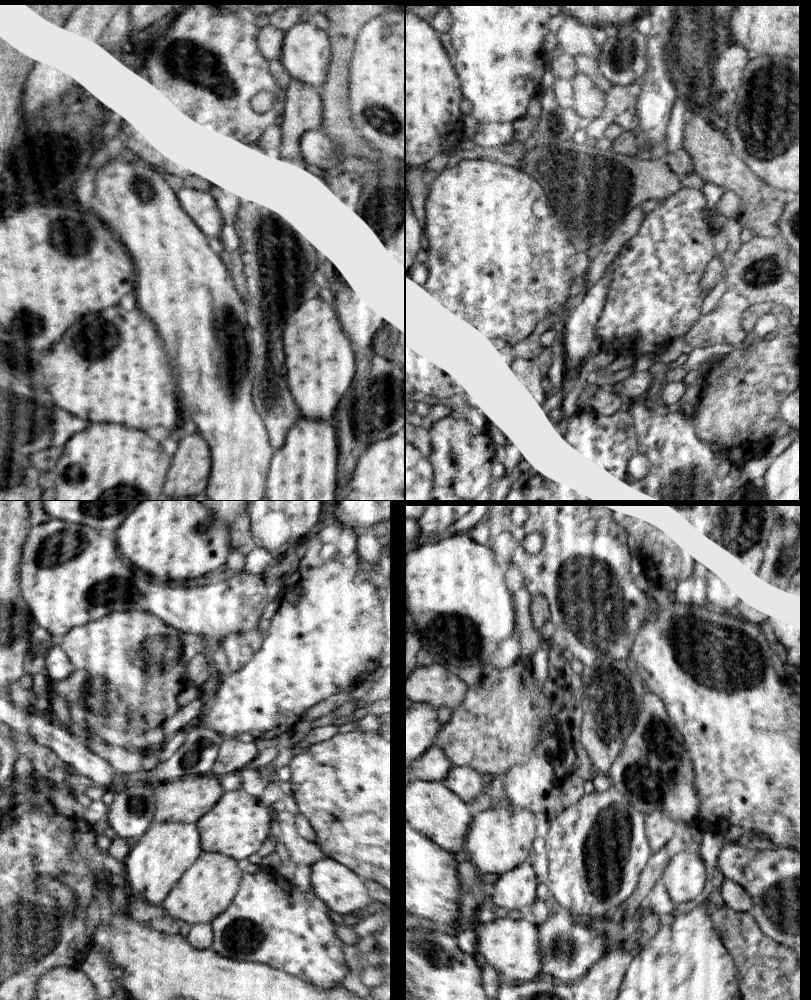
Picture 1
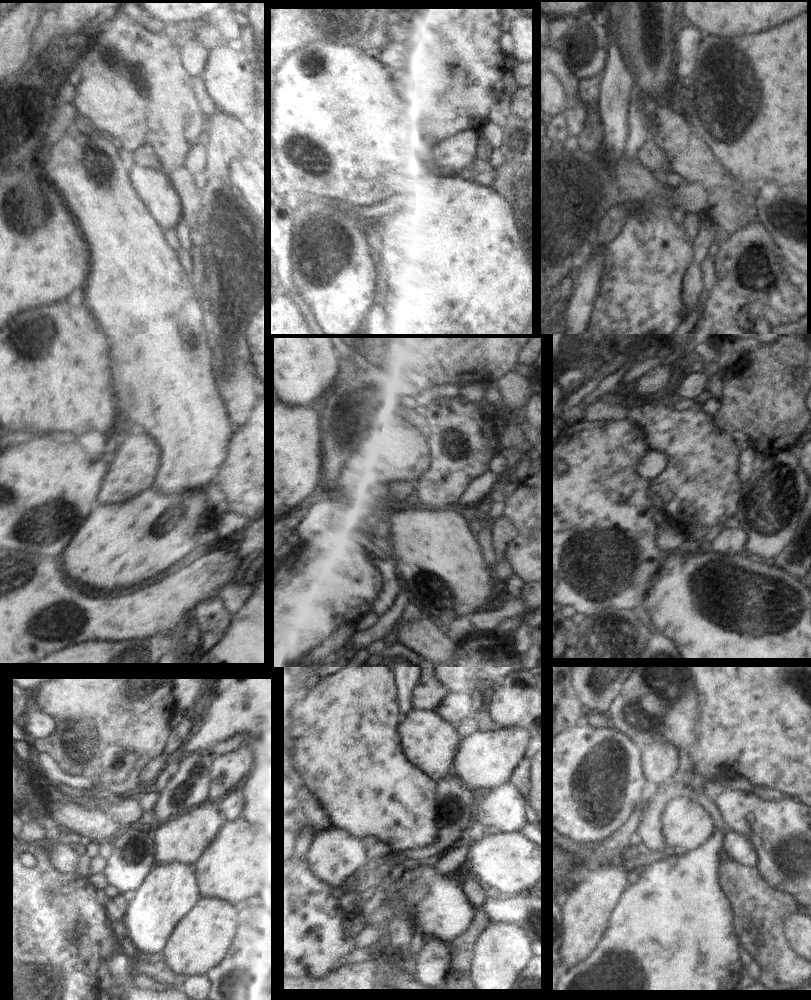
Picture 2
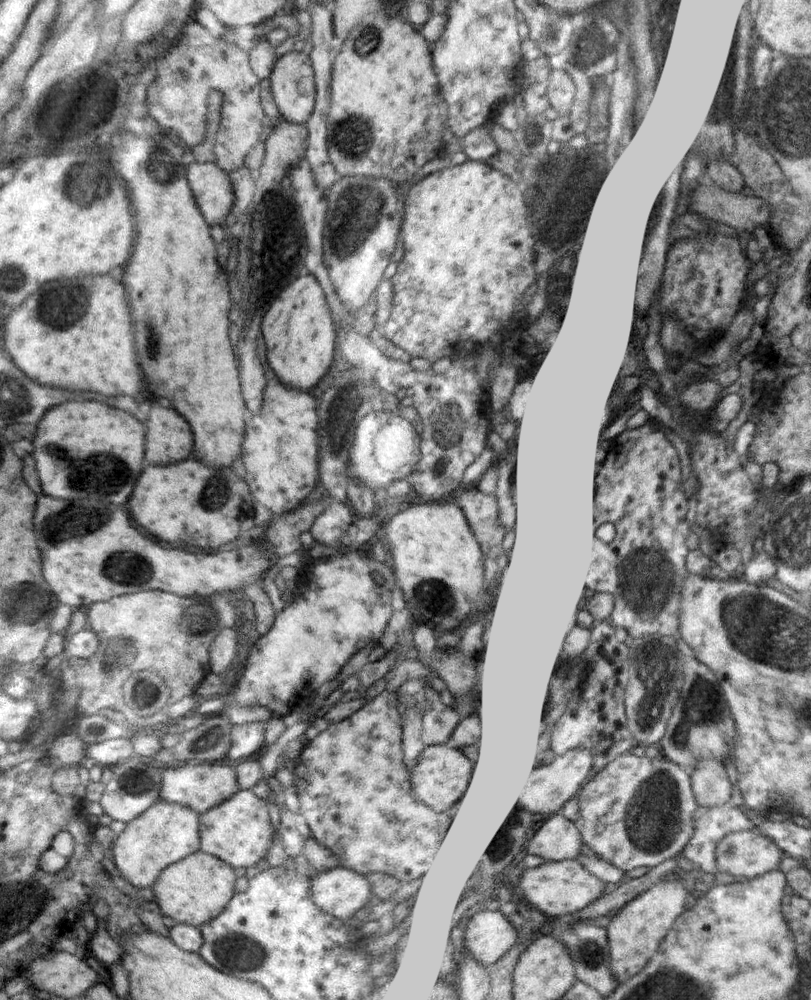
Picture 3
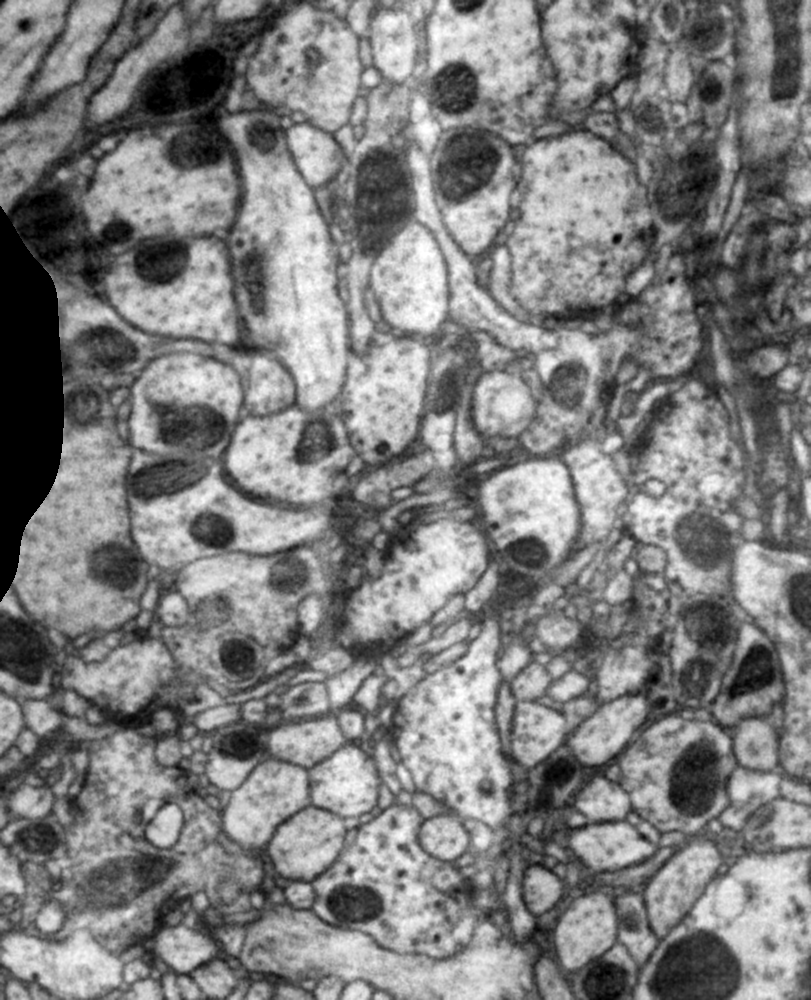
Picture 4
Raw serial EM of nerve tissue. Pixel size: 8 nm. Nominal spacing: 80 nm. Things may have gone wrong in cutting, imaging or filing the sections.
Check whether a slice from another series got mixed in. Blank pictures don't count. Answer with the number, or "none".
none

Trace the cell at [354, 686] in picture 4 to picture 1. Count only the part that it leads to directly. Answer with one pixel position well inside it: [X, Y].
[235, 755]

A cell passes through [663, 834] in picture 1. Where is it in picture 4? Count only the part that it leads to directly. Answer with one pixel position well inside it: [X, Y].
[756, 745]

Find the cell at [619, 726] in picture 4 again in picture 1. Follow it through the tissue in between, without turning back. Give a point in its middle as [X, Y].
[500, 840]

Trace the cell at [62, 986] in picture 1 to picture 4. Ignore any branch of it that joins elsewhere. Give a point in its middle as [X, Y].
[183, 948]

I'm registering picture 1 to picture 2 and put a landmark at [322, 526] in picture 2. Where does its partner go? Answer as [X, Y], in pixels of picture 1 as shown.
[319, 559]

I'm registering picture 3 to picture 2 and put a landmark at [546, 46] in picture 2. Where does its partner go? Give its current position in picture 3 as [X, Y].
[558, 43]

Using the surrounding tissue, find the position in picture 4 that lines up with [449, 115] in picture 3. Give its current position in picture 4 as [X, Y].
[561, 83]

